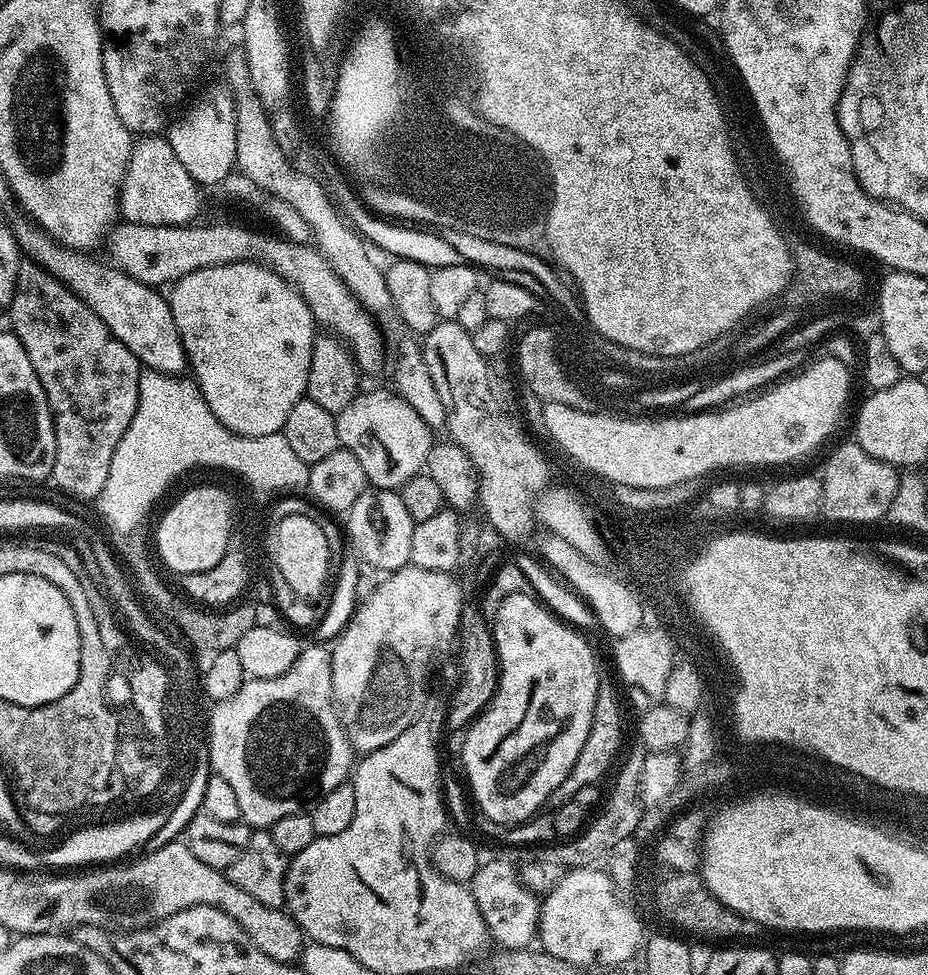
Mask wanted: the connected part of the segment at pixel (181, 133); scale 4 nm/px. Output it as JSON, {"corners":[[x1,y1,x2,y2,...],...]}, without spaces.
{"corners":[[222,90,212,92,200,99,185,116,180,116,177,120,175,117,166,128,168,144,174,150,174,154,178,154,178,162,186,166,186,174,190,174,190,178,194,178,197,184,206,188,221,185,223,178,231,174,235,167,237,152,235,97,229,91]]}

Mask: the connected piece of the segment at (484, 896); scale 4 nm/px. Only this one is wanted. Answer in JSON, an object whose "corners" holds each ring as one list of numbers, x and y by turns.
{"corners":[[483,861,480,867,476,869,474,878,470,882,472,889,472,897,474,902,478,902,478,910,482,914,482,918,488,927,489,937,493,941,496,940,501,949,509,948,510,950,518,950,519,948,527,948,537,939,538,929,540,926,540,906,541,901,538,899,537,893,531,892,529,888,520,881,517,869,509,863,488,862]]}

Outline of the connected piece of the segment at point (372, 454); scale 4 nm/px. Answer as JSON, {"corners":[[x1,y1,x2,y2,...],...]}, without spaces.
{"corners":[[361,391,354,402,350,402,346,410,335,413,335,417,340,447,350,450,350,454,362,462,369,485,396,490,425,471,434,443,434,432,426,426,426,422,422,422,418,410,414,410,410,402,397,396,395,391,387,391]]}

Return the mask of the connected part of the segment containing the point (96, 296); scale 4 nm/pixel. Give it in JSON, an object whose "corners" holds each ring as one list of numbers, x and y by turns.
{"corners":[[20,218,11,229,21,253,45,268,56,280,61,280,79,300,86,302,86,306,106,322,110,334,114,334,114,338,118,338,118,342,122,342,122,346,126,346,147,371,179,376,188,368,188,355,184,352,178,326,174,326,171,303,165,297,163,300,153,285,138,282,111,263,91,260,91,255,59,244,27,218]]}

